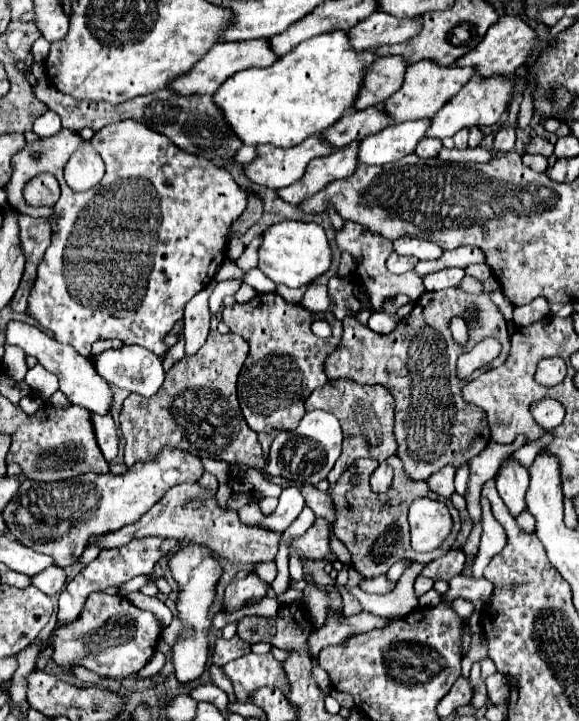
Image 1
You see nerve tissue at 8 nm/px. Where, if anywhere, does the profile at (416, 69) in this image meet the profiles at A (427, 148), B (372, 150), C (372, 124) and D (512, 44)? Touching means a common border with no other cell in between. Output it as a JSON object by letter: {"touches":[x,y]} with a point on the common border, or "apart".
{"A":"apart","B":{"touches":[410,120]},"C":{"touches":[387,114]},"D":{"touches":[465,66]}}

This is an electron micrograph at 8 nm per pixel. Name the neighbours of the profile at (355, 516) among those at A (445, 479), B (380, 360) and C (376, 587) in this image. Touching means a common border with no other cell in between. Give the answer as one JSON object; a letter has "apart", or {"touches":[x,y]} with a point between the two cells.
{"A":{"touches":[435,491]},"B":{"touches":[407,473]},"C":{"touches":[374,577]}}

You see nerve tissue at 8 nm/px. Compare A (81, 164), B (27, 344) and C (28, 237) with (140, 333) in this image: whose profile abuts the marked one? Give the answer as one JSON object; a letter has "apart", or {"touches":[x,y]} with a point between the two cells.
{"A":{"touches":[72,154]},"B":{"touches":[70,345]},"C":{"touches":[44,252]}}

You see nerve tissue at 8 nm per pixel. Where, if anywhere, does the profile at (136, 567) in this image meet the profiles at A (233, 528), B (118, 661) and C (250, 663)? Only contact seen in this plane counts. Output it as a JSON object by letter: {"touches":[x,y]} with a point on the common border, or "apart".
{"A":{"touches":[142,537]},"B":{"touches":[81,609]},"C":"apart"}

